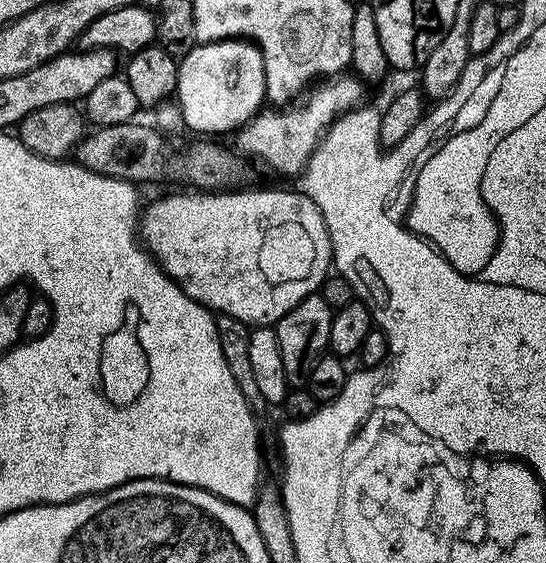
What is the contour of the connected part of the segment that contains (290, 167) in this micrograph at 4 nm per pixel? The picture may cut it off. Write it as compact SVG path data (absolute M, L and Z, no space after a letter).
M348 72L317 81L307 93L297 98L294 104L261 109L256 117L240 127L235 135L235 149L249 159L257 158L262 165L269 166L276 174L303 175L310 156L316 151L316 145L332 127L333 122L365 101L364 90L365 83Z

